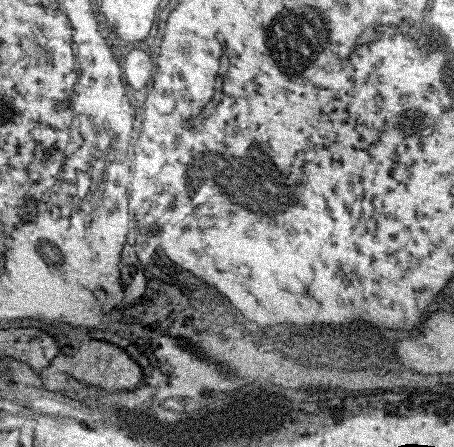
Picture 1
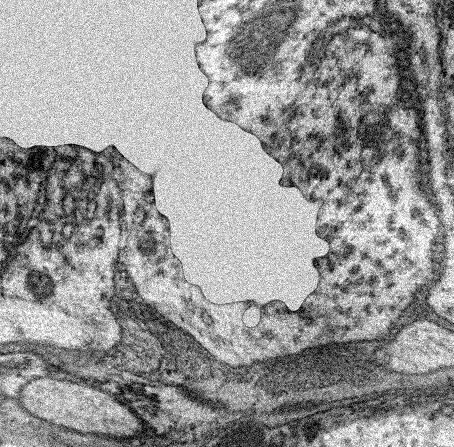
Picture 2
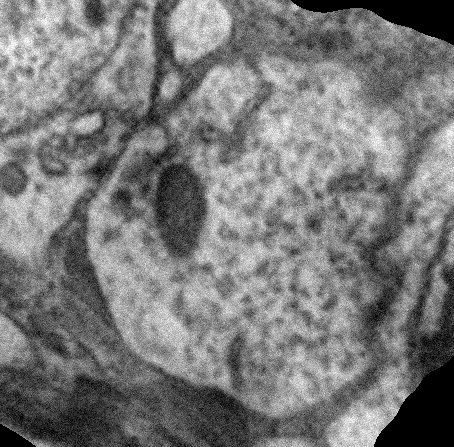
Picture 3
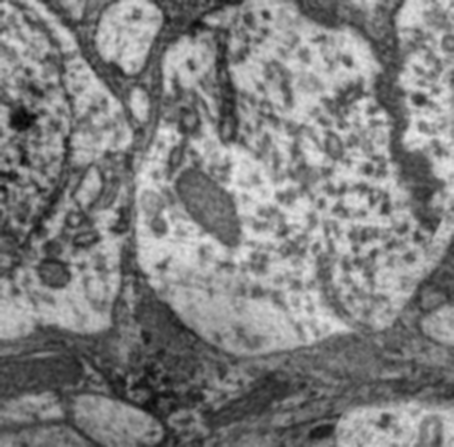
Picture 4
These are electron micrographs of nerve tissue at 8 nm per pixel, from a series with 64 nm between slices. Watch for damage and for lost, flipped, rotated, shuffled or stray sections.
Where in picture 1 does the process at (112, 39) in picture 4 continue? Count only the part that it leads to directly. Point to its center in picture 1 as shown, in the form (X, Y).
(130, 0)

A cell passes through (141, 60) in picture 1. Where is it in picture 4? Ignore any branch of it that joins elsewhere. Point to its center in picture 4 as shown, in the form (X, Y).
(139, 104)

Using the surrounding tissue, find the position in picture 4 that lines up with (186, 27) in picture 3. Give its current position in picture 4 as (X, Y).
(117, 39)

